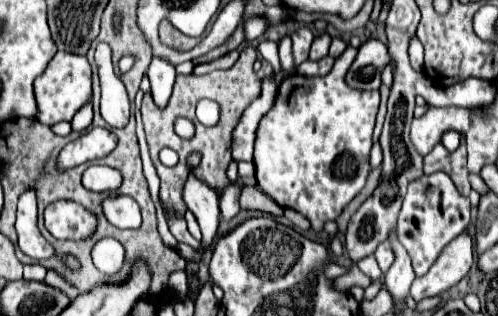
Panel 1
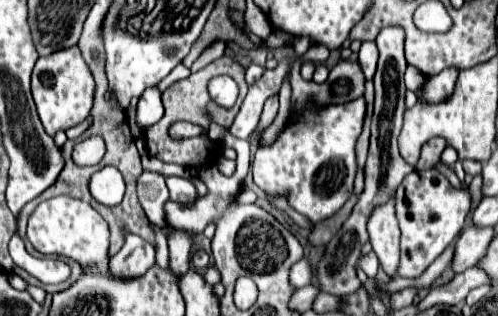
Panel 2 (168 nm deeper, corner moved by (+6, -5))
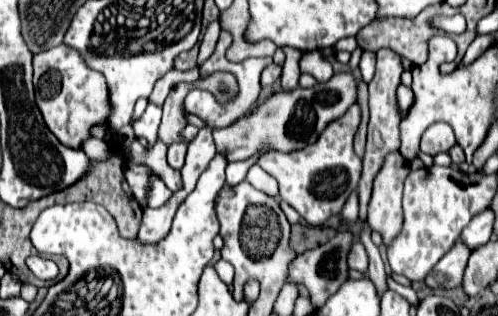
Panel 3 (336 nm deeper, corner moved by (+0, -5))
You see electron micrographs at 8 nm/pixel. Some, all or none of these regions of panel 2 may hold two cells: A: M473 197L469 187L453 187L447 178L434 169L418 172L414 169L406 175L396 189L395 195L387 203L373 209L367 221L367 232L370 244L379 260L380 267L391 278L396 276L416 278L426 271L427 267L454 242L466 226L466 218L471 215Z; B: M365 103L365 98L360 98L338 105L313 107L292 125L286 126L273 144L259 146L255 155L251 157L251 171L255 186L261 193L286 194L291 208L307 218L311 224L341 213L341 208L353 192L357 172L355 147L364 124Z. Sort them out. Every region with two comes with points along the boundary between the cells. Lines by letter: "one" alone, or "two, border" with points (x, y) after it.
A: two, border (395, 195), (394, 209), (399, 228), (397, 275)
B: one

